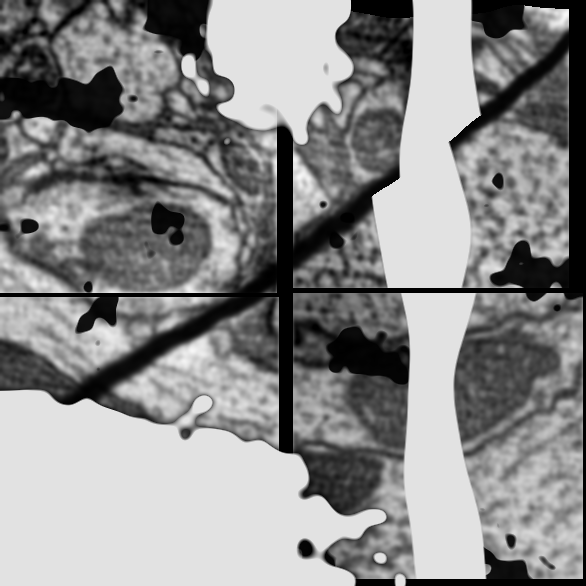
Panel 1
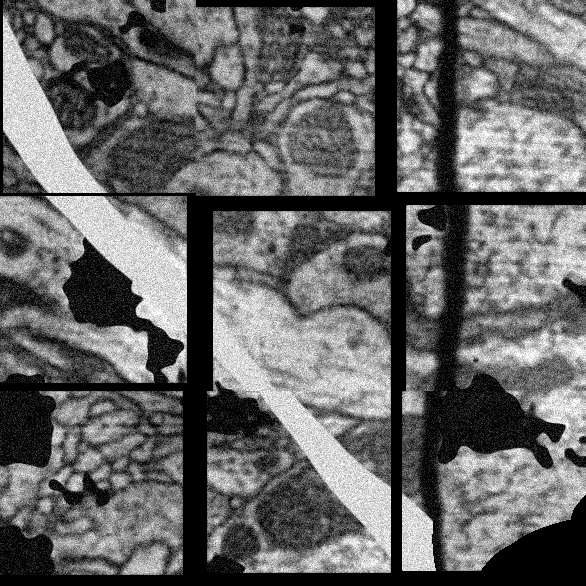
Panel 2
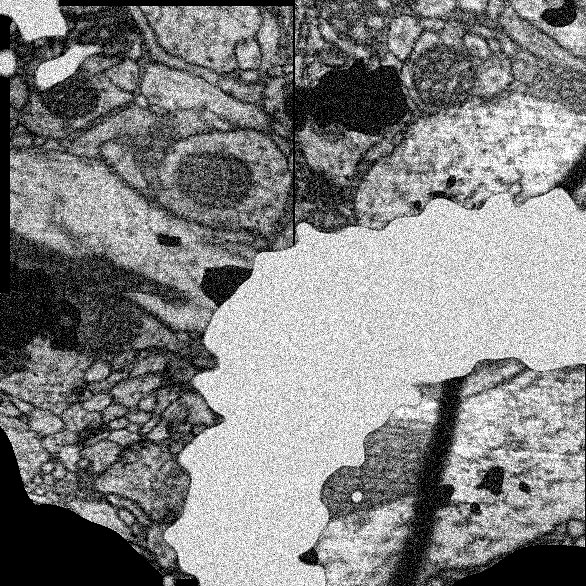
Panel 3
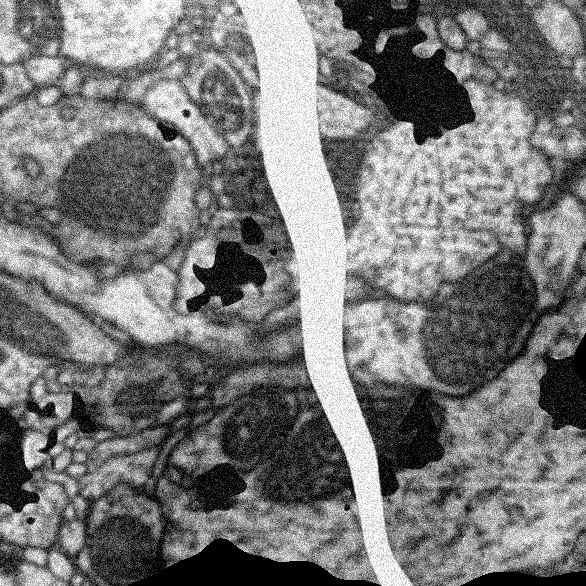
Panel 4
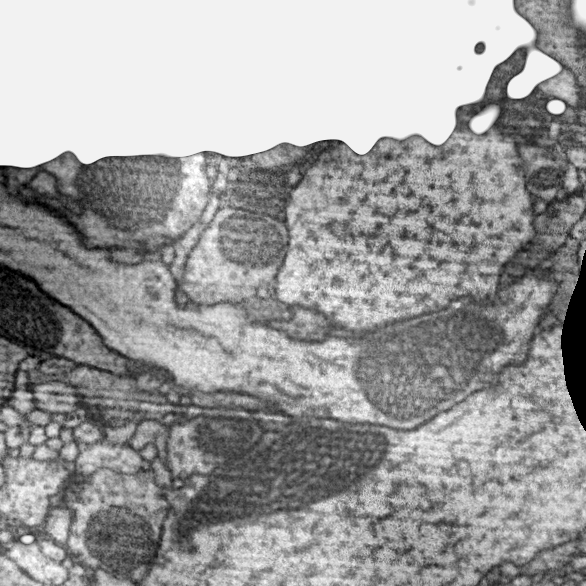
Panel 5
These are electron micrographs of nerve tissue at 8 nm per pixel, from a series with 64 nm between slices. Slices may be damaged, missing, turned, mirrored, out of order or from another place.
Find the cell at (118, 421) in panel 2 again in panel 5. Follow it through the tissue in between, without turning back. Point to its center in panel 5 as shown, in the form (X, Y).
(53, 399)

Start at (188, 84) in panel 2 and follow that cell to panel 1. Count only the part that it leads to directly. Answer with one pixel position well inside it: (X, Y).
(83, 141)

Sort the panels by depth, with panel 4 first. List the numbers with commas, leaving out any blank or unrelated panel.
4, 5, 1, 3, 2

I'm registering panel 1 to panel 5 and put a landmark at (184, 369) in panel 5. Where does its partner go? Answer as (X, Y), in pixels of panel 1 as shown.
(157, 401)

